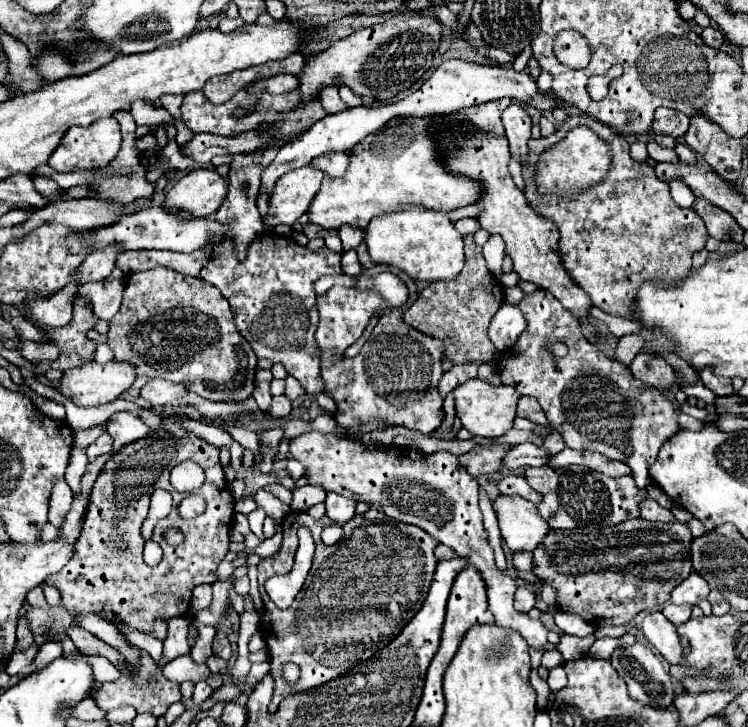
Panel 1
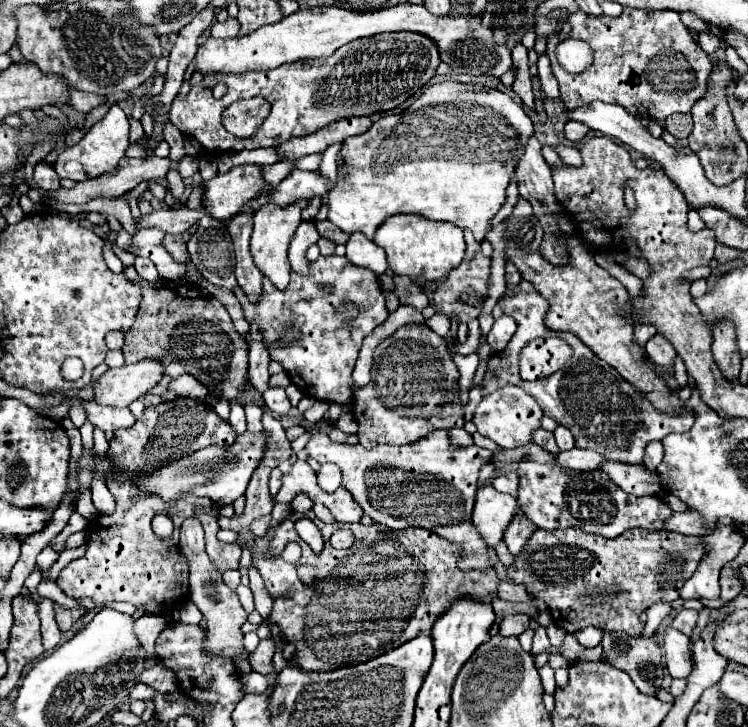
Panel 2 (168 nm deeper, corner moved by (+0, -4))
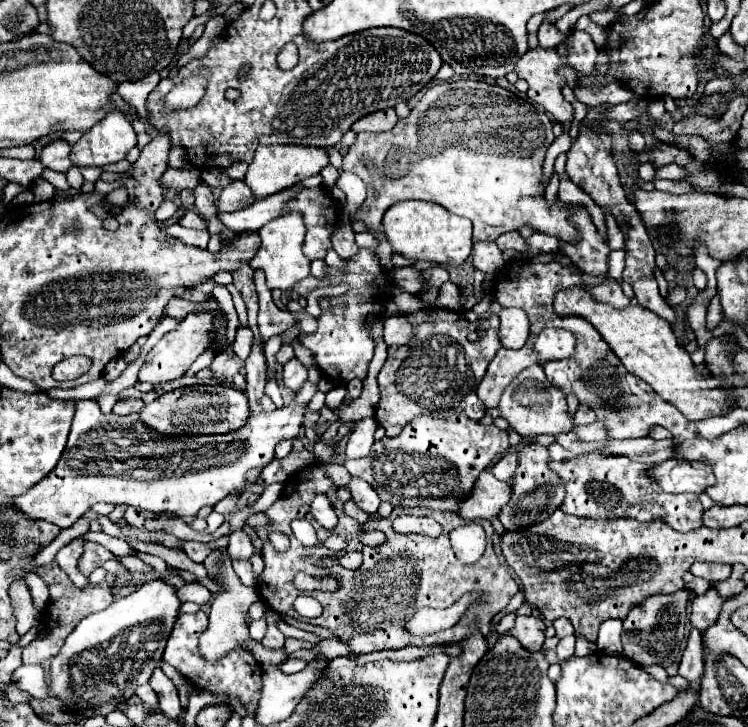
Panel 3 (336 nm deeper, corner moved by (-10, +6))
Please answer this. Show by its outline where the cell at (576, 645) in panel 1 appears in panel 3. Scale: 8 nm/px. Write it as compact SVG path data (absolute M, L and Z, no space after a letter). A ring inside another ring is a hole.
M566 618L554 620L552 626L556 628L556 636L558 636L558 638L564 638L564 636L568 636L568 634L574 634L574 626L572 626L572 622L566 622Z

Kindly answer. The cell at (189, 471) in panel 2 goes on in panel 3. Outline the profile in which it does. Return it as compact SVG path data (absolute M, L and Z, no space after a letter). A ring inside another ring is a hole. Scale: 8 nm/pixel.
M304 382L300 390L296 390L294 400L273 412L261 412L248 418L246 426L220 436L168 436L152 430L140 418L132 420L130 416L118 416L114 412L102 414L96 400L78 400L76 414L72 422L72 430L68 436L68 444L64 454L52 474L42 478L36 486L32 486L24 496L14 498L18 510L28 514L30 518L40 518L52 522L60 528L70 528L84 512L88 512L96 502L110 504L130 504L150 512L168 512L180 516L186 524L192 524L198 510L204 506L214 506L222 498L226 498L234 490L250 491L261 495L261 487L247 484L244 474L252 468L264 468L275 459L275 447L278 442L296 438L302 427L302 418L308 410L312 396L318 386L312 382Z

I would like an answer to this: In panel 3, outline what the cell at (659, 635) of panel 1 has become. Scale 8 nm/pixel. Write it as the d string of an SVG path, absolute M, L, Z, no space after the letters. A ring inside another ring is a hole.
M692 628L690 638L688 638L688 646L684 650L678 674L682 678L686 678L690 684L698 682L704 674L704 654L702 654L702 634L700 630Z

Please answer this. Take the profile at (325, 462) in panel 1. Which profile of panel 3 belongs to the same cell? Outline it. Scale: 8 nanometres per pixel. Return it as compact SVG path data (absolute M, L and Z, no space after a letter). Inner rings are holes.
M464 412L452 414L448 418L432 418L420 416L404 426L404 430L396 438L382 438L372 446L370 454L360 460L350 460L350 474L366 480L380 496L380 500L390 502L392 506L408 506L408 508L430 508L430 510L452 510L458 512L460 500L466 498L478 478L490 462L498 460L508 450L508 432L490 424L484 426L480 422L470 420Z

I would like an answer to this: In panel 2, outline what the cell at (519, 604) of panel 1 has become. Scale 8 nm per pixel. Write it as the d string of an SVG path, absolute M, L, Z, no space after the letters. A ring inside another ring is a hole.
M510 614L502 620L500 624L500 634L502 636L520 636L530 624L530 616L528 614Z

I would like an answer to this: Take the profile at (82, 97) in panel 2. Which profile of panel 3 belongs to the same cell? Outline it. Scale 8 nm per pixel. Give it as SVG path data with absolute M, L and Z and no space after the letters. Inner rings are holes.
M150 74L150 76L146 76L146 78L138 80L138 82L124 82L124 84L120 84L120 86L118 86L118 92L120 92L120 96L122 96L124 100L128 100L128 102L134 104L134 108L138 110L138 116L140 116L140 118L146 118L146 108L144 108L146 98L148 98L148 94L156 88L156 84L158 84L160 80L162 80L160 74Z

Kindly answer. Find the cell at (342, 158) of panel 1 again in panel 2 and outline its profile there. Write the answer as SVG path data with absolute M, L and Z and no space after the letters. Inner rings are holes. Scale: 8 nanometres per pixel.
M294 170L278 184L278 188L270 190L270 200L276 204L290 204L300 198L324 196L330 184L332 182L326 180L318 170Z

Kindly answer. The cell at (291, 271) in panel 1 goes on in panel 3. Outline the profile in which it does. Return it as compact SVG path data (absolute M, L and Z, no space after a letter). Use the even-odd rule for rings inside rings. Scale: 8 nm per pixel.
M358 250L358 254L354 258L348 260L348 272L342 274L338 270L330 270L330 278L326 280L316 280L312 276L308 276L306 280L298 282L294 288L292 288L292 296L298 298L298 296L308 296L312 290L316 288L322 288L322 286L332 286L332 284L338 284L338 282L348 282L350 284L350 290L340 296L340 298L330 298L332 302L332 310L324 312L318 320L318 330L314 334L300 334L300 340L302 344L314 352L314 358L322 370L322 374L328 378L328 380L334 380L334 382L342 382L342 380L352 380L352 378L360 378L364 380L366 378L366 370L368 370L368 364L372 360L372 354L374 354L375 342L368 336L368 330L370 330L370 324L376 316L380 316L382 312L382 300L388 292L388 280L386 280L386 272L382 270L378 258L370 252L370 250Z

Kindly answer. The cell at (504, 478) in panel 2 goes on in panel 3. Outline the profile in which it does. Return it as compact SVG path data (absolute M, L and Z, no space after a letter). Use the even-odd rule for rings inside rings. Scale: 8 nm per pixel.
M506 454L506 456L500 458L500 462L492 468L492 474L494 474L498 480L506 480L506 482L508 482L510 476L514 474L516 466L518 466L516 454Z

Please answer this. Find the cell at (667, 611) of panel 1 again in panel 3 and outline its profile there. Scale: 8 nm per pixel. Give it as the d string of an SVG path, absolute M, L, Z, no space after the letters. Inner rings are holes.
M710 588L708 592L696 596L692 600L692 614L690 614L692 626L696 626L698 630L710 628L718 620L722 602L724 602L724 598L716 592L716 588Z

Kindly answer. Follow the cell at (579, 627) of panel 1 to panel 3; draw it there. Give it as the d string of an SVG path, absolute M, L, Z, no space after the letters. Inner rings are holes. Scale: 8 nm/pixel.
M608 620L600 626L598 632L598 640L596 640L596 648L604 654L612 654L612 656L622 656L622 622L620 620Z

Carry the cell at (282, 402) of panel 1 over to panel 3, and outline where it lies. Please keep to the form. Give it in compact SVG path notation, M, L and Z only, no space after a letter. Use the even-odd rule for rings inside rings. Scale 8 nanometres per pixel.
M292 358L292 360L288 360L284 364L284 376L282 376L282 380L284 380L284 384L288 388L298 390L306 382L306 378L308 378L308 368L298 358Z

